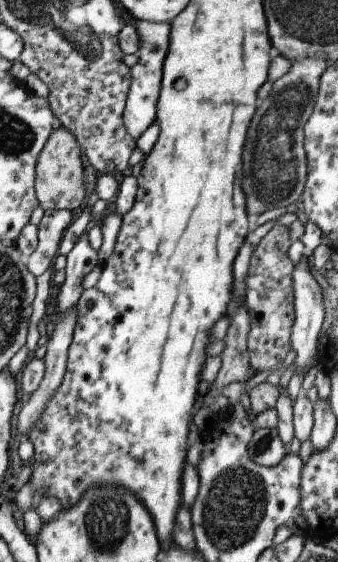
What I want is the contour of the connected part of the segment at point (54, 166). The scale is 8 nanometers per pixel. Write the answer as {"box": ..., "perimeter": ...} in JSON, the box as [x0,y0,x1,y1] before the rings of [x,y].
{"box":[35,128,85,212],"perimeter":[[[67,128],[53,130],[47,143],[39,152],[35,165],[35,193],[41,208],[47,212],[77,211],[85,199],[81,147],[77,137]]]}

